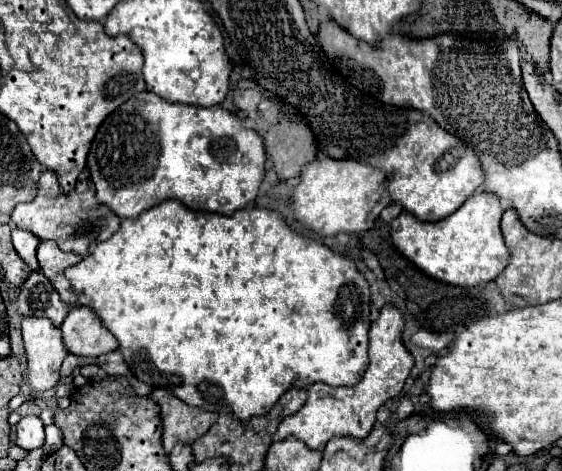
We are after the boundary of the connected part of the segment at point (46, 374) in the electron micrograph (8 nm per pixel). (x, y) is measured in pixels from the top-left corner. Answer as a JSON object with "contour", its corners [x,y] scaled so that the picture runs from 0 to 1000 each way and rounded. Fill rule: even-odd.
{"contour":[[[41,675],[37,709],[48,760],[48,811],[55,828],[91,828],[105,811],[109,769],[123,752],[109,722],[109,701],[84,675]]]}

